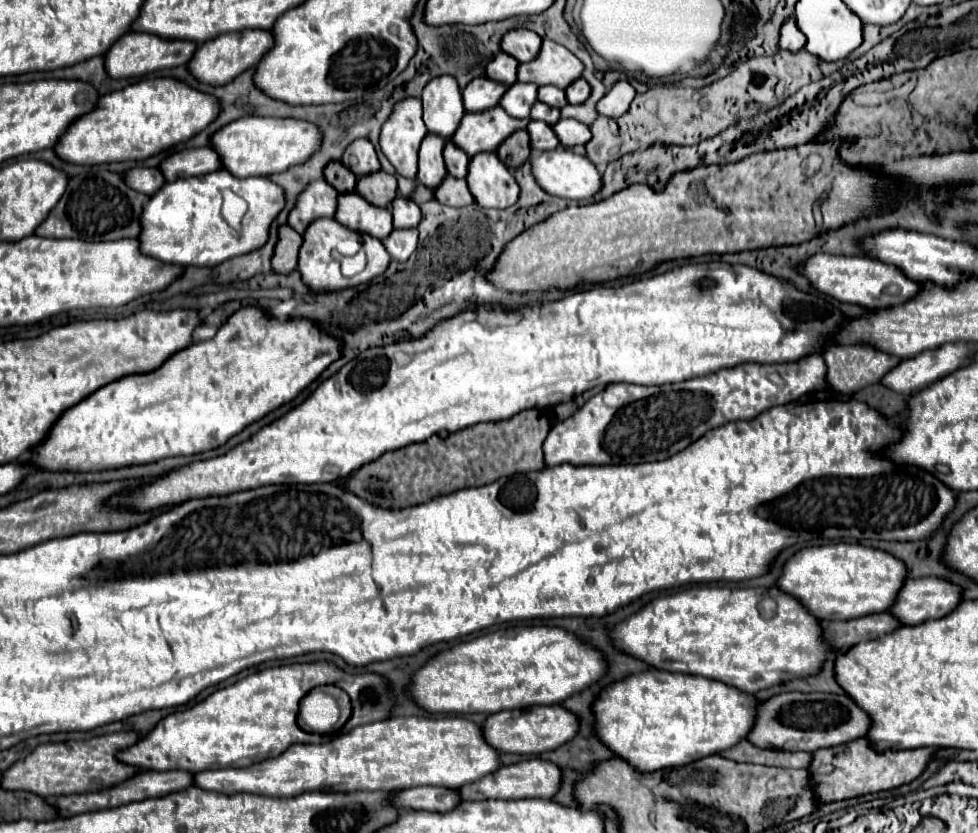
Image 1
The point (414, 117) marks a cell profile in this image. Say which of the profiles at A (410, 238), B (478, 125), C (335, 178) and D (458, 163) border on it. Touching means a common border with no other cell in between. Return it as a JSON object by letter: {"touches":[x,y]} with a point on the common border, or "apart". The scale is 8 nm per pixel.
{"A":"apart","B":"apart","C":"apart","D":"apart"}

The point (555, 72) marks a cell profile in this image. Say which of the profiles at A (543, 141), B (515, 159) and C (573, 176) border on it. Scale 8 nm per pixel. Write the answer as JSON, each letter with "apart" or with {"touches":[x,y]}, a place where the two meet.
{"A":"apart","B":"apart","C":"apart"}

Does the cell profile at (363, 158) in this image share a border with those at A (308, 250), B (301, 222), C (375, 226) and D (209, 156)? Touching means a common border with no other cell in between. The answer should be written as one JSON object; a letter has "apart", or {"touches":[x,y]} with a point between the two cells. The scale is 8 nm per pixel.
{"A":"apart","B":"apart","C":"apart","D":"apart"}

